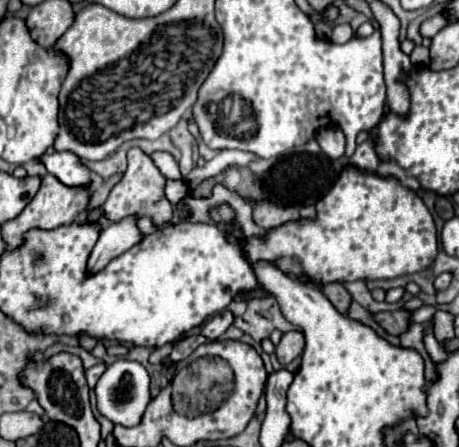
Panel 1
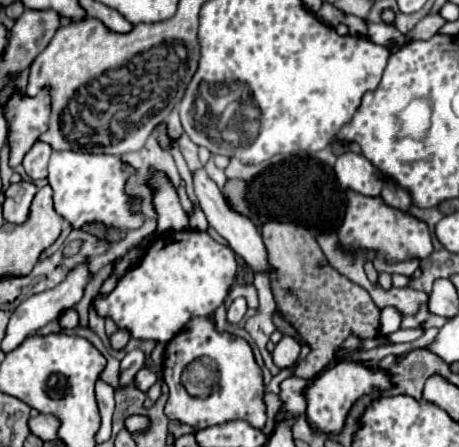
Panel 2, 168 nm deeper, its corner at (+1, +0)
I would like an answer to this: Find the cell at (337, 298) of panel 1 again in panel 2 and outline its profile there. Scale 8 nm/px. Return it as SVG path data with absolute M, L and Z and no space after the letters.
M270 221L262 227L264 245L270 263L270 287L276 299L276 311L282 315L300 337L318 355L308 355L298 363L296 375L310 379L332 361L332 351L350 335L358 339L372 339L380 335L380 309L370 295L350 279L334 271L314 235L294 223Z

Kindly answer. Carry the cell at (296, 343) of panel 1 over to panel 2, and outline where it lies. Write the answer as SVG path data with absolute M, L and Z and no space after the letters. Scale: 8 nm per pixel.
M282 337L280 343L276 345L276 349L272 351L272 359L274 359L274 365L278 365L280 369L288 369L296 363L300 355L300 343L292 337Z

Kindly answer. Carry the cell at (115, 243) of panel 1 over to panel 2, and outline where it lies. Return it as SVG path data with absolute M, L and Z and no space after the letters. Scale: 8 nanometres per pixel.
M80 263L78 267L74 267L74 269L68 273L66 281L60 283L58 287L54 287L52 291L42 291L42 293L38 293L38 295L28 297L26 301L22 301L22 303L16 307L16 311L12 313L10 321L8 321L6 335L4 335L4 339L2 339L2 351L4 351L4 353L14 351L26 337L30 337L30 335L34 335L36 331L40 331L46 323L58 319L66 309L74 307L74 305L82 299L88 281L90 281L90 273L88 273L88 269L86 269L86 263Z

